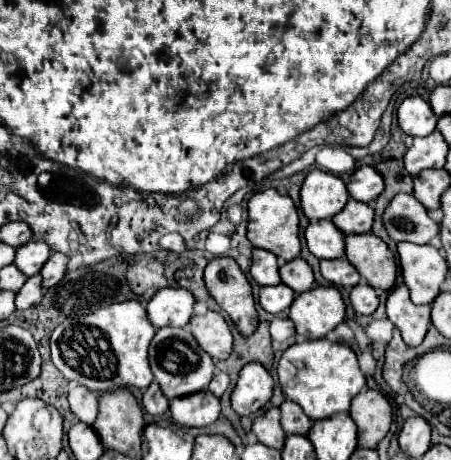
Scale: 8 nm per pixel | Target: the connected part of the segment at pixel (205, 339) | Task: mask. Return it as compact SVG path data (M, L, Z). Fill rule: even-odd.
M207 311L205 315L195 315L189 321L189 329L199 347L203 347L203 351L207 351L215 361L227 359L231 355L233 335L223 315L215 311Z

